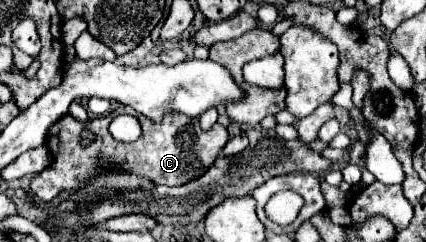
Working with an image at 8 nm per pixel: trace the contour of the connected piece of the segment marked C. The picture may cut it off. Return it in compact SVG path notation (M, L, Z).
M120 106L114 112L108 112L106 116L94 118L88 124L88 128L96 134L96 140L90 146L80 146L80 132L86 124L74 120L70 114L64 114L56 124L52 124L52 128L48 130L52 162L48 168L44 168L38 176L32 178L32 194L38 198L56 198L62 190L80 190L92 178L104 172L130 172L150 180L154 186L182 186L188 180L202 176L228 142L228 130L222 124L216 122L210 130L202 130L200 122L188 116L166 116L160 124L154 124L150 120L144 120L144 116L138 116L142 136L136 142L118 142L108 132L110 120L118 114L136 116L136 112L132 112L130 106Z

